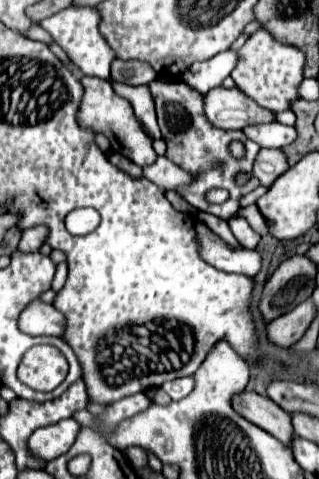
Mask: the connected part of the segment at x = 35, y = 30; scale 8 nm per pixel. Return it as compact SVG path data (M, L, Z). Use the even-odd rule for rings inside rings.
M34 25L34 27L31 27L26 33L24 33L24 36L32 40L41 41L45 44L53 42L51 36L40 27L40 25Z

